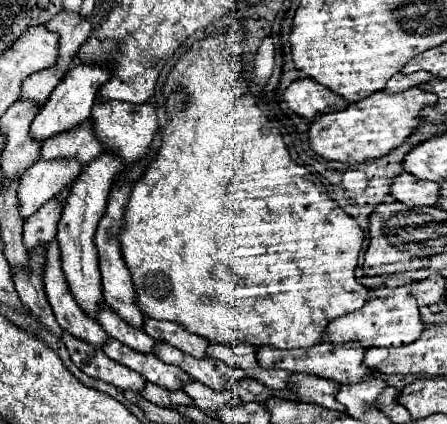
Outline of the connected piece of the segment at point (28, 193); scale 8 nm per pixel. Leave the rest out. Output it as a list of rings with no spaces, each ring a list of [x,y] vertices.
[[[41,160],[33,164],[23,176],[19,184],[19,206],[21,216],[27,218],[35,214],[47,200],[55,198],[61,188],[67,188],[77,174],[81,172],[81,164],[77,160]]]

